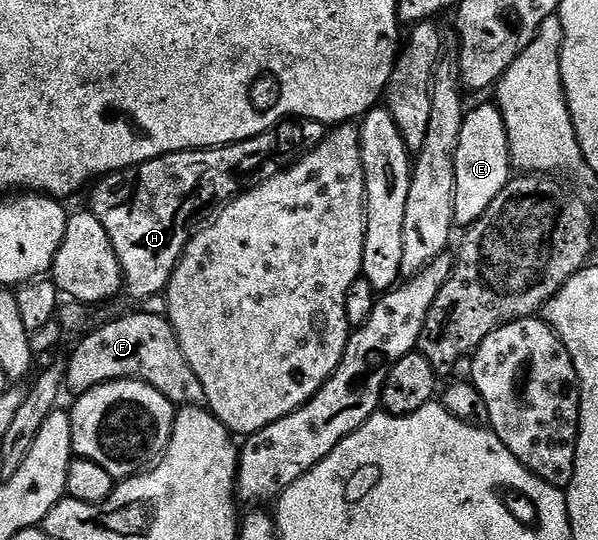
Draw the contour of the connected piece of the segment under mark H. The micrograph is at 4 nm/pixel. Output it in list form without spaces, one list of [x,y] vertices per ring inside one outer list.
[[[286,120],[272,130],[230,146],[180,150],[147,160],[130,170],[105,175],[92,187],[91,209],[99,224],[107,228],[107,236],[111,236],[111,244],[119,256],[124,293],[137,300],[164,295],[191,237],[189,225],[193,217],[200,210],[228,203],[246,188],[281,173],[307,148],[321,143],[326,133],[324,122]]]

